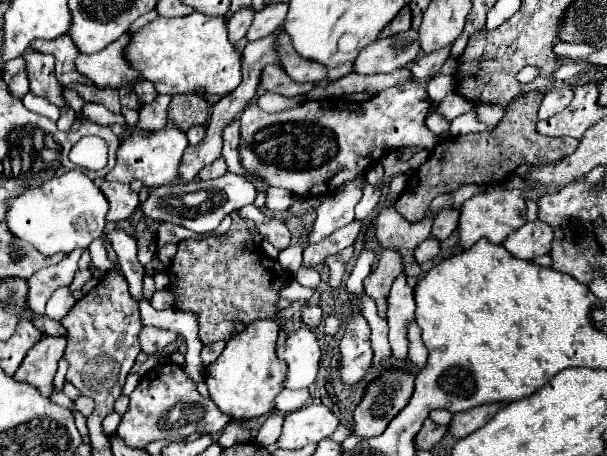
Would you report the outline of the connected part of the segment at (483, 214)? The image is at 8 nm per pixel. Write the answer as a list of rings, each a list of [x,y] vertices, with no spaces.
[[[493,186],[487,192],[465,200],[459,208],[459,246],[461,250],[467,250],[481,238],[487,238],[491,244],[501,244],[513,230],[521,228],[525,222],[525,200],[521,198],[521,192],[507,192],[501,186]]]

